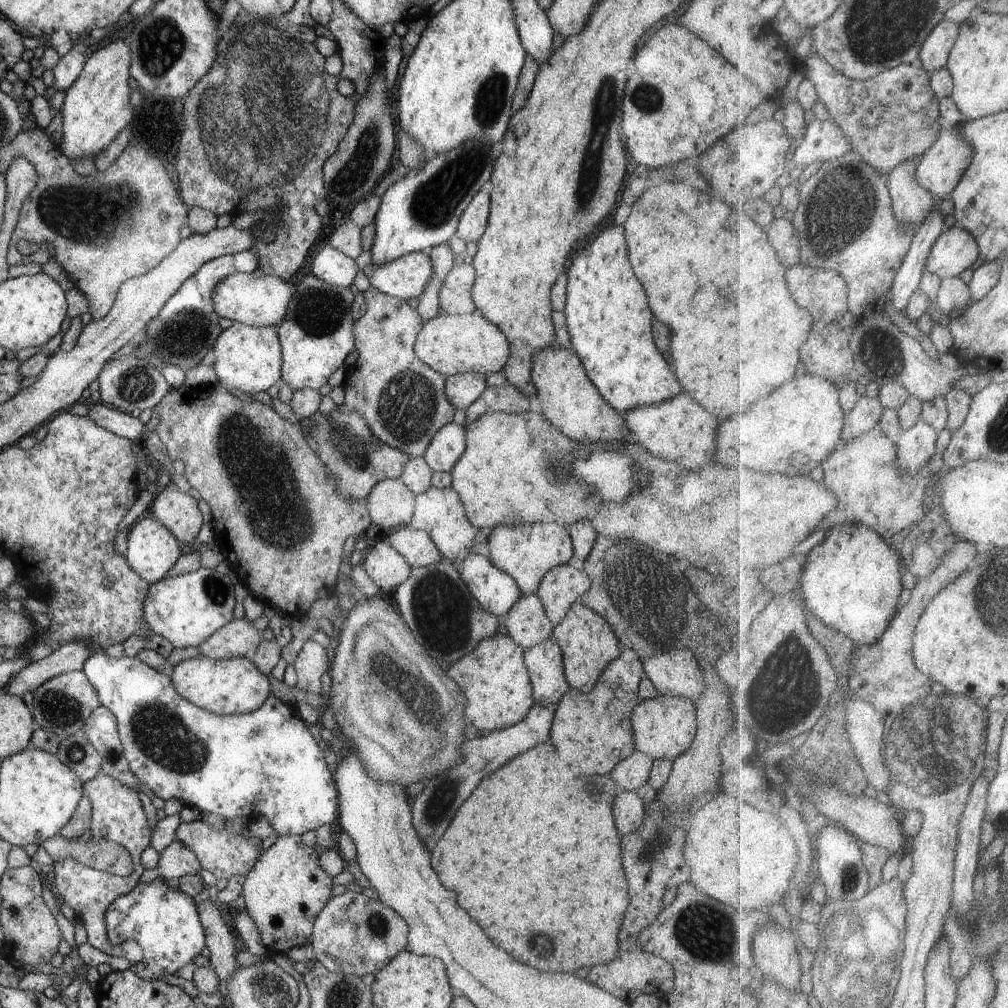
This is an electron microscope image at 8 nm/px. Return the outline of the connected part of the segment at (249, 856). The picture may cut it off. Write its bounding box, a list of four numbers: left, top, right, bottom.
[175,821,261,879]

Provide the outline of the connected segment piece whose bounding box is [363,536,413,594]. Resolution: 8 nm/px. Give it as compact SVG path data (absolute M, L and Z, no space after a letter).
M383 536L370 546L370 552L364 558L363 565L368 576L380 588L381 594L392 594L395 588L408 580L413 569L408 561L383 539Z

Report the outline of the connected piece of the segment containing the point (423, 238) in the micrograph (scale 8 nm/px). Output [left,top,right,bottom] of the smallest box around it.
[370,142,494,267]

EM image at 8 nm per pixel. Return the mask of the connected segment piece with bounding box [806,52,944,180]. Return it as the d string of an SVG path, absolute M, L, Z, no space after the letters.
M818 52L808 59L806 64L808 68L806 78L811 78L817 84L821 100L826 104L832 118L845 130L854 150L858 151L884 178L890 180L893 172L904 163L919 163L938 142L944 129L940 122L941 98L933 90L932 74L924 67L904 63L874 78L859 81L843 75Z

